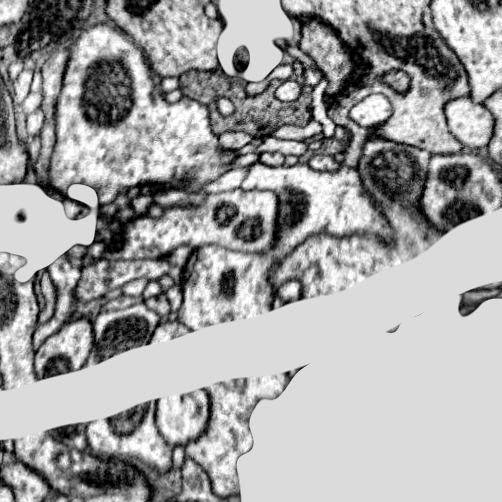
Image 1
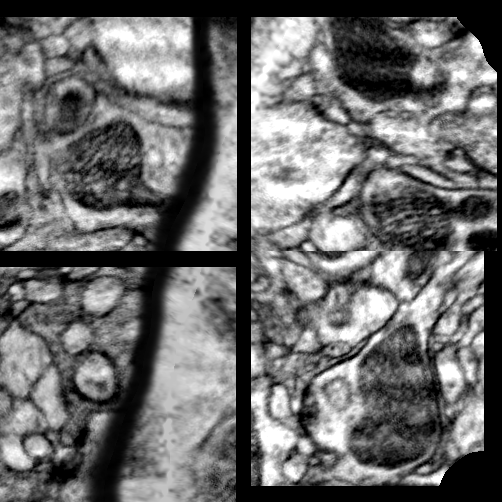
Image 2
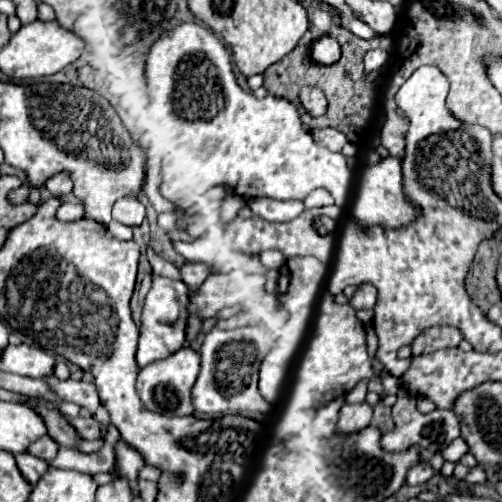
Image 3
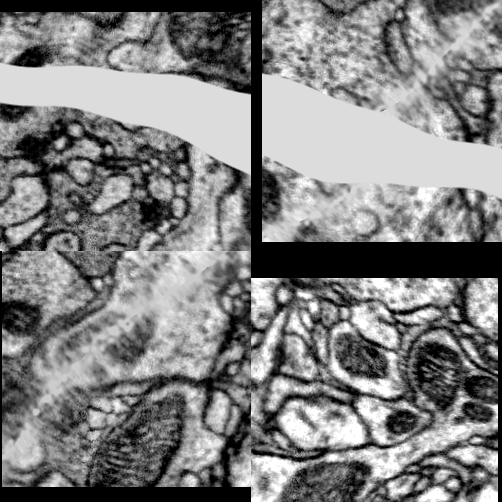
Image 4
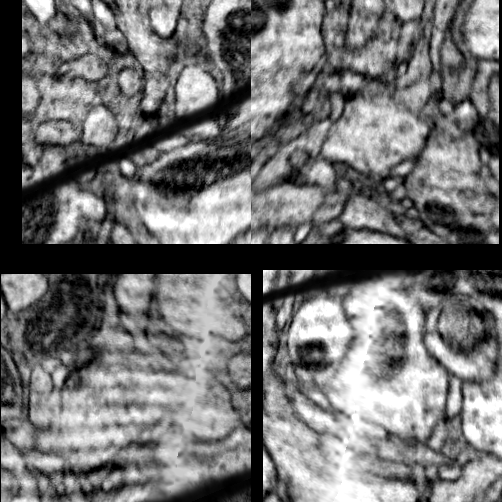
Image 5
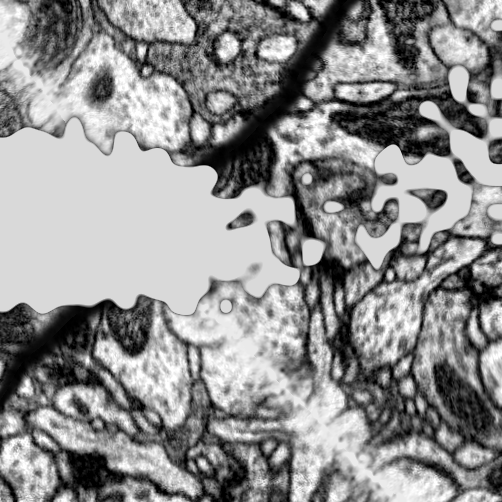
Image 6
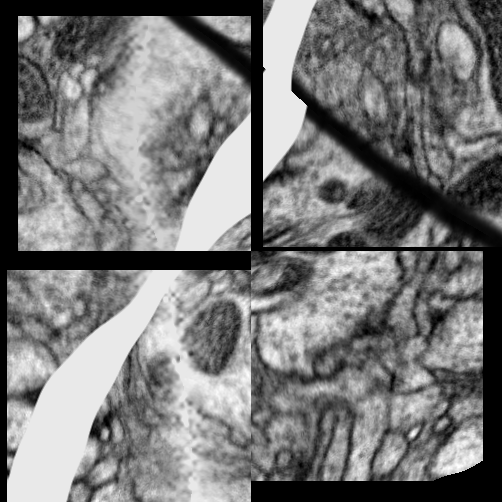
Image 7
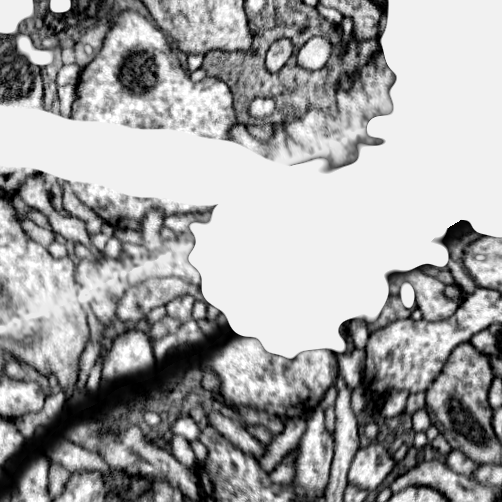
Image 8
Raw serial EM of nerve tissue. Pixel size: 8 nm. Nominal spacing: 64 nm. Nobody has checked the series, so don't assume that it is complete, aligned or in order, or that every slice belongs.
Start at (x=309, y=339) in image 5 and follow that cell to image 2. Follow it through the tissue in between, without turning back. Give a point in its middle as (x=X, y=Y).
(x=407, y=267)

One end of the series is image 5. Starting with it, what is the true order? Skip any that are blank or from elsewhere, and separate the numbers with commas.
5, 7, 6, 8, 1, 3, 4, 2

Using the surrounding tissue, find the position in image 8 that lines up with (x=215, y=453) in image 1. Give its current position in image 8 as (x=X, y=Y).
(x=230, y=354)

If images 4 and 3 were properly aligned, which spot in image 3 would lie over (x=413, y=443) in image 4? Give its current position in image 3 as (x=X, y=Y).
(x=135, y=412)

